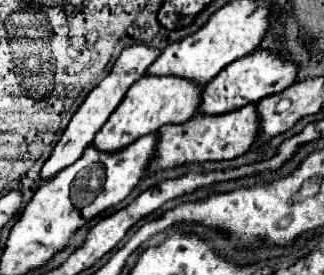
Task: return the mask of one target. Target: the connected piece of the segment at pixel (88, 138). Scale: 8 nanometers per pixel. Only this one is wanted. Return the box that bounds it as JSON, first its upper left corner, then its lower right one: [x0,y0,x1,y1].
[41,43,161,181]

